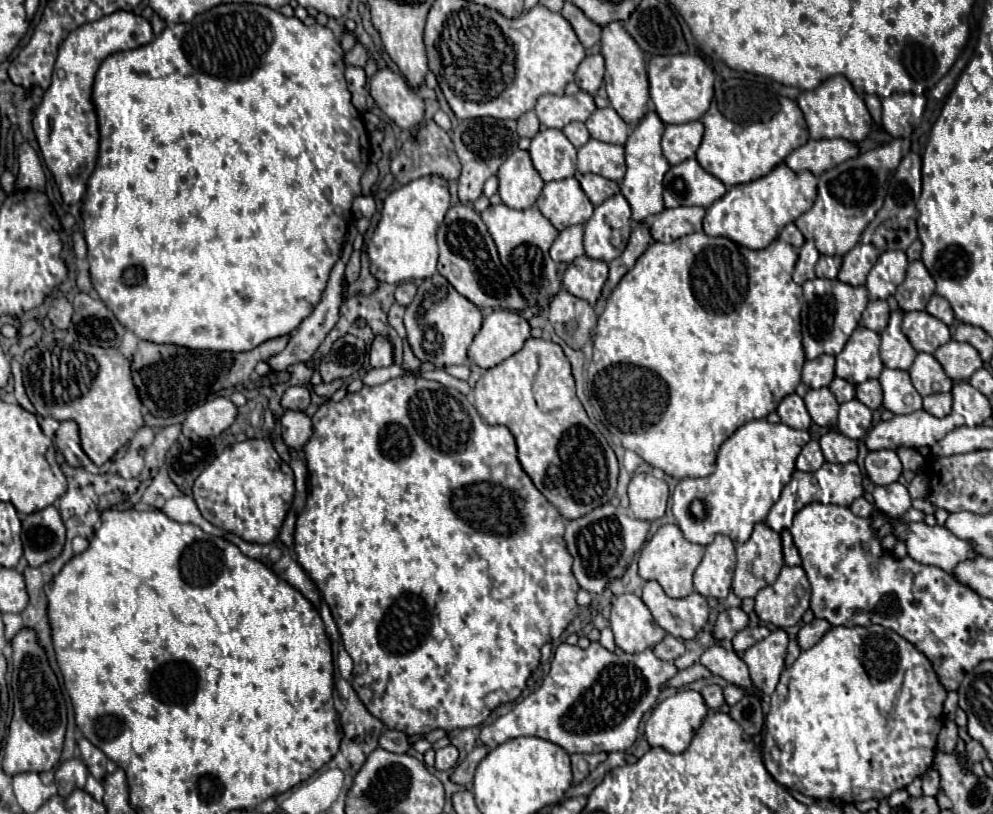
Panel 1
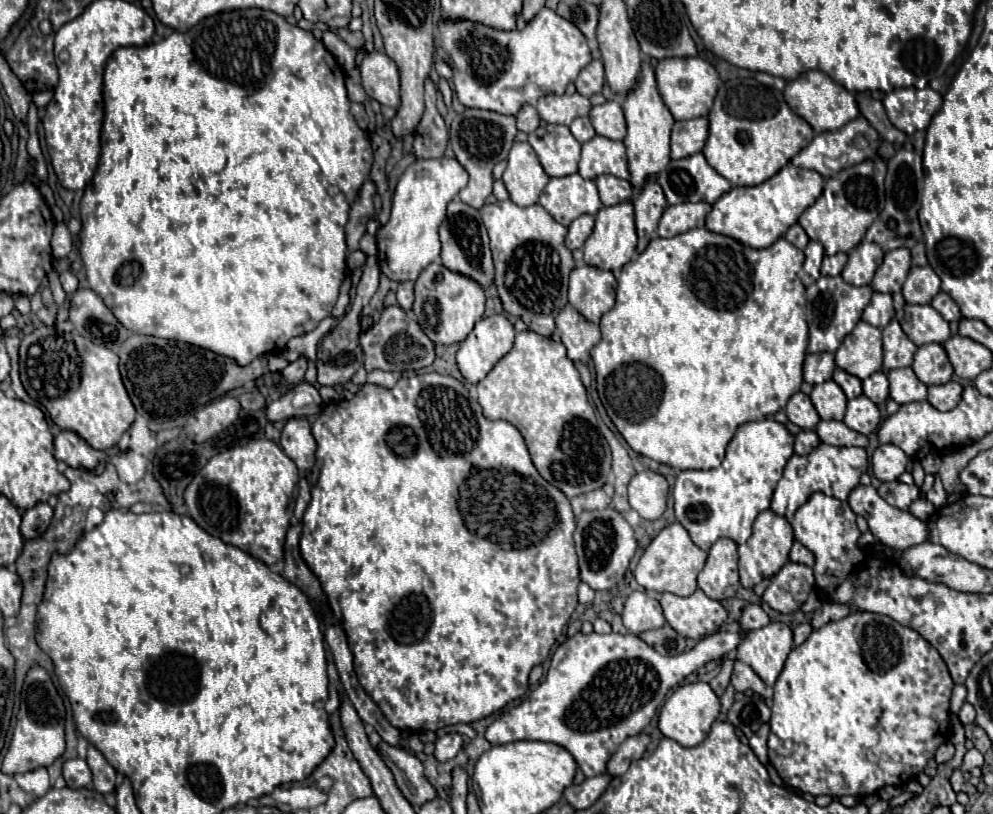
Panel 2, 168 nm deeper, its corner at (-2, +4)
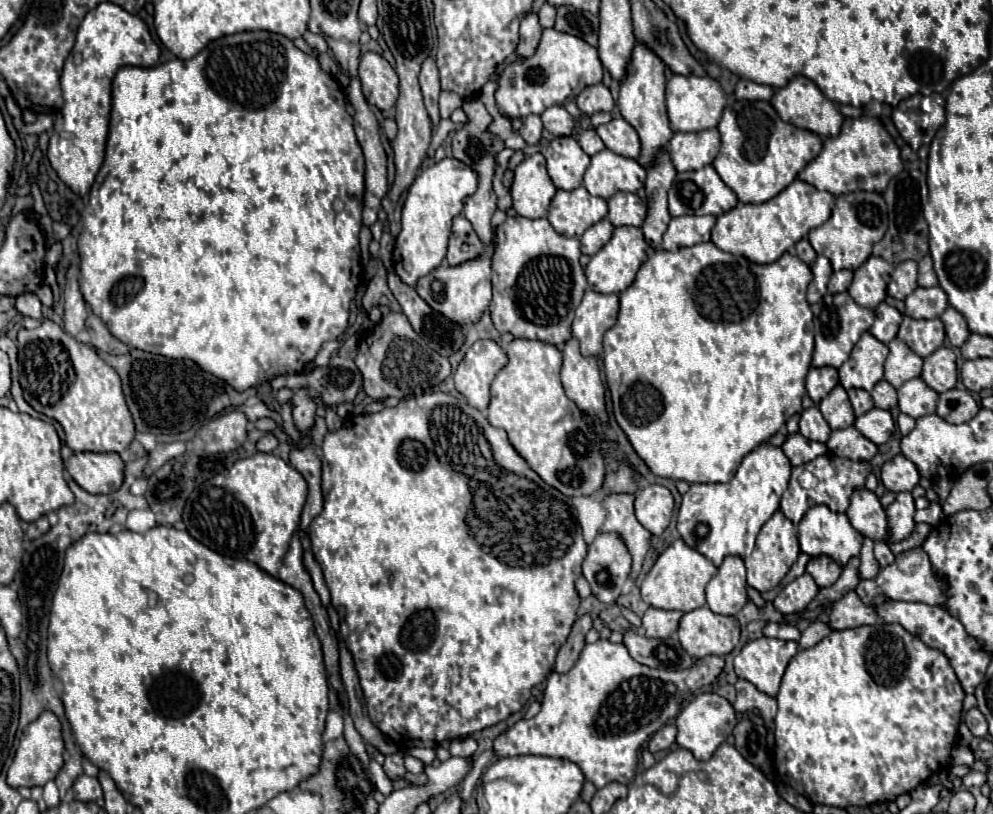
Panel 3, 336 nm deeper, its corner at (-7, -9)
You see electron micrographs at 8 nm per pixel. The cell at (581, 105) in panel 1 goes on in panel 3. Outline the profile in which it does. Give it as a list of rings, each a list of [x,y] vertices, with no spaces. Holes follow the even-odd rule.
[[[550,106],[542,112],[542,122],[548,134],[552,136],[570,136],[576,128],[572,116],[566,112],[564,106]]]

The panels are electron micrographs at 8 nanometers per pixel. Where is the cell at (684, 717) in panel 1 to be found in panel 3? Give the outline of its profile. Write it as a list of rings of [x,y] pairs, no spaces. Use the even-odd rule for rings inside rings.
[[[714,692],[698,694],[682,708],[682,712],[676,718],[676,726],[678,726],[678,738],[676,738],[678,746],[690,750],[698,760],[710,760],[714,750],[720,744],[724,744],[726,738],[732,734],[736,726],[736,712],[726,698]]]

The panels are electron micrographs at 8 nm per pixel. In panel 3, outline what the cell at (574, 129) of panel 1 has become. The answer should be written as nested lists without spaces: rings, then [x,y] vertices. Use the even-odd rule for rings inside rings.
[[[588,128],[588,130],[580,132],[580,140],[578,140],[578,144],[582,146],[582,150],[584,150],[588,156],[594,156],[594,154],[598,154],[598,152],[602,152],[602,150],[606,148],[604,142],[600,140],[600,136],[596,134],[594,128]]]

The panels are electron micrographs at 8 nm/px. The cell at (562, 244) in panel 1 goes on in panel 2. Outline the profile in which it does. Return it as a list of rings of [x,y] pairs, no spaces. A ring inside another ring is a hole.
[[[581,215],[577,217],[571,225],[569,225],[569,233],[565,237],[565,245],[573,251],[573,249],[581,249],[583,243],[587,241],[589,233],[593,231],[593,221],[595,217],[593,215]]]

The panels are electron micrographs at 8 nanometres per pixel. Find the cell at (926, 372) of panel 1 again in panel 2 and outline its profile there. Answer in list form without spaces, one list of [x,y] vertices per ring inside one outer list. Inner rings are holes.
[[[939,343],[921,345],[915,353],[915,361],[911,367],[919,381],[923,381],[927,387],[949,383],[953,375],[953,367],[947,359],[947,353]]]

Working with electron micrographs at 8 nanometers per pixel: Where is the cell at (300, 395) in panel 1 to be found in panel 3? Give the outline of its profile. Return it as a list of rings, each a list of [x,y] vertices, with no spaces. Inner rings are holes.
[[[266,434],[266,436],[262,436],[262,438],[256,442],[258,452],[272,452],[276,446],[278,446],[278,440],[276,440],[274,434]]]

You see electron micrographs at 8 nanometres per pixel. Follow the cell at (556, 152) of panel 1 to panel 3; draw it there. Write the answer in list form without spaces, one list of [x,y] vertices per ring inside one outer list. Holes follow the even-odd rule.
[[[552,138],[542,154],[546,156],[548,174],[556,188],[574,190],[582,186],[582,176],[590,166],[590,156],[580,148],[574,138]]]

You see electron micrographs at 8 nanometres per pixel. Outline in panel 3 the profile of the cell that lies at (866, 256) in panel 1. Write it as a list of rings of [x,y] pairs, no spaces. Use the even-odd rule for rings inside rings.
[[[870,256],[856,272],[848,294],[864,308],[876,308],[886,298],[886,286],[894,266],[884,258]]]

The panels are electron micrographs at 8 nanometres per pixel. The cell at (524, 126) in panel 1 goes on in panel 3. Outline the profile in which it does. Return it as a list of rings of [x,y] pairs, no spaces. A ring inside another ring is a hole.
[[[530,114],[524,118],[524,124],[520,128],[520,136],[526,140],[526,144],[538,144],[542,138],[542,120],[536,114]]]

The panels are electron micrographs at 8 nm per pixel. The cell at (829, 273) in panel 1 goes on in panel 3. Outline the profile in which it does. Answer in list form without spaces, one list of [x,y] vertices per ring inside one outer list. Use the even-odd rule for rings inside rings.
[[[840,270],[840,272],[834,272],[834,274],[832,274],[832,278],[830,278],[828,292],[830,292],[830,294],[846,292],[850,284],[852,284],[852,272],[850,272],[850,270]]]

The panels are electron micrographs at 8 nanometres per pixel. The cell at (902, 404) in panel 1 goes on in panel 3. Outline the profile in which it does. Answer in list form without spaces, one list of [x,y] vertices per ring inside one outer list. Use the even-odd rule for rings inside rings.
[[[914,378],[898,388],[900,410],[912,418],[920,418],[936,412],[938,392],[932,390],[922,378]]]

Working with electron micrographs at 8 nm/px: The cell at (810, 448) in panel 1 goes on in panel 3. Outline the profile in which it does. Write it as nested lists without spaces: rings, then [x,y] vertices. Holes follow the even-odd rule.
[[[800,432],[786,434],[786,440],[780,448],[784,450],[784,454],[788,456],[792,466],[802,466],[802,464],[814,460],[816,456],[828,452],[828,448],[822,442],[812,442],[808,438],[804,438]]]

